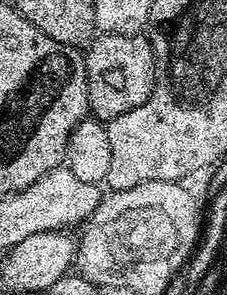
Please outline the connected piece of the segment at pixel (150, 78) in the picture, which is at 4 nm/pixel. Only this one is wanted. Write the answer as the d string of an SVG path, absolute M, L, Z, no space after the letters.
M141 34L98 35L85 52L87 66L87 86L89 87L89 110L96 119L108 122L119 118L119 114L127 114L127 110L135 110L135 106L143 106L151 94L157 81L157 59L153 53L153 45Z

